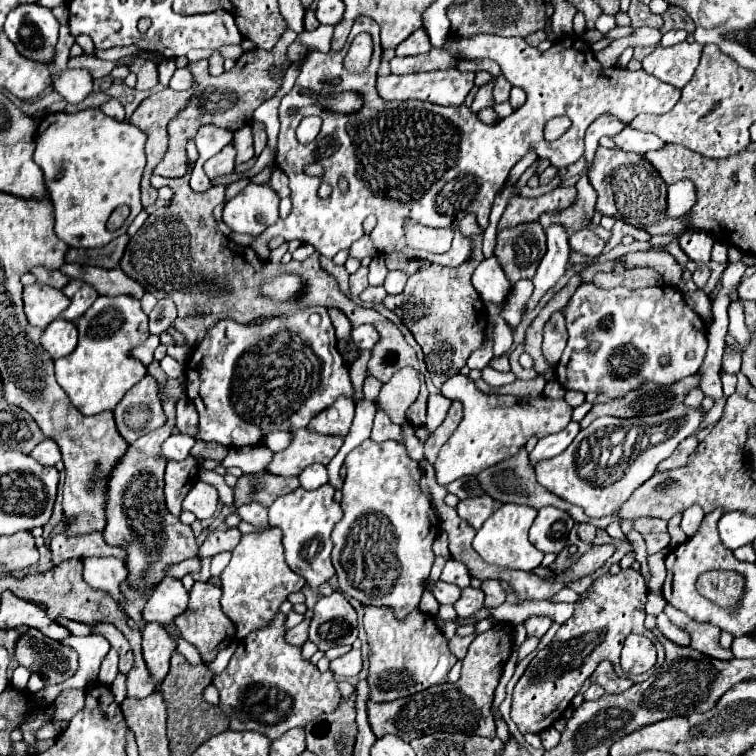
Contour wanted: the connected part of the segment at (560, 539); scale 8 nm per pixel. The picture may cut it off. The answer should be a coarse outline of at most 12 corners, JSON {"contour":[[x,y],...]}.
{"contour":[[542,507],[530,527],[530,543],[542,553],[560,553],[572,517]]}

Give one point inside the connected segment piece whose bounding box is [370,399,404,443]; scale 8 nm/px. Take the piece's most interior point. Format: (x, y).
(383, 428)

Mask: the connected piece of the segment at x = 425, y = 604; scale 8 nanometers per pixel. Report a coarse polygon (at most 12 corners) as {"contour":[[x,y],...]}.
{"contour":[[425,589],[419,610],[435,615],[439,607],[432,589]]}

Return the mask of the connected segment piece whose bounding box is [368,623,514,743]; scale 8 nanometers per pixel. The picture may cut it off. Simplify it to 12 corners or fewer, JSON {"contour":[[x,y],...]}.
{"contour":[[496,623],[456,683],[368,701],[374,735],[494,737],[490,705],[514,647]]}

